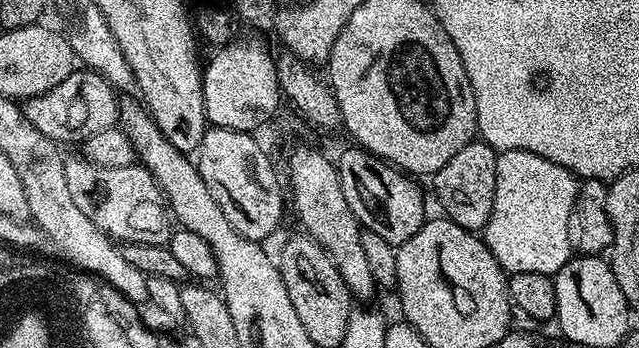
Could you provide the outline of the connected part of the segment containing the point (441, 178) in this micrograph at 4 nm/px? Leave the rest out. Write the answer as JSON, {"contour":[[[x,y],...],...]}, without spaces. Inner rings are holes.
{"contour":[[[476,140],[465,144],[445,168],[434,174],[435,198],[444,215],[461,228],[482,231],[493,212],[493,196],[497,192],[497,152],[488,142]]]}

